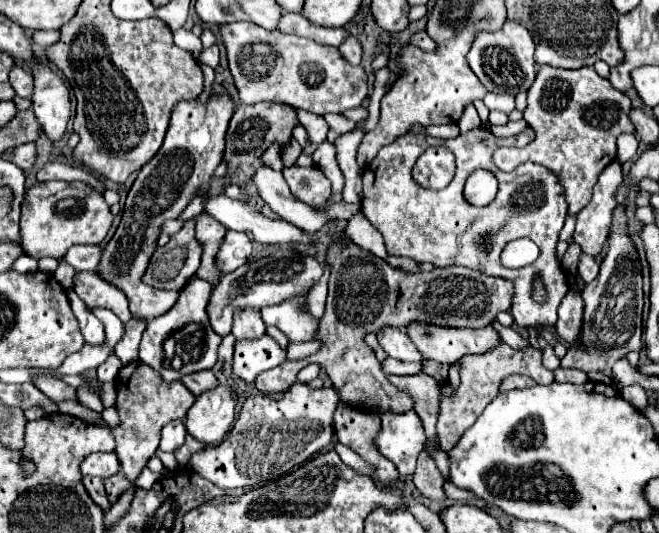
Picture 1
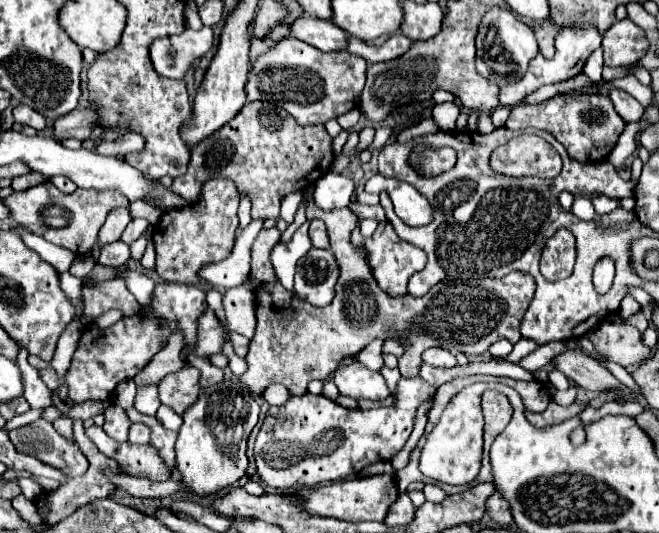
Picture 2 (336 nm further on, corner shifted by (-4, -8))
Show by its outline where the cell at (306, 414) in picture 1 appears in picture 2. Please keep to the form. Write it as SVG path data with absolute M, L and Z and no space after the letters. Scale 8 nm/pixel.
M402 376L402 380L396 386L396 396L394 396L396 404L378 408L378 410L348 410L348 408L342 408L340 404L328 400L322 394L314 396L310 392L306 392L302 396L292 396L282 406L270 406L270 410L266 412L262 430L258 432L256 448L254 448L258 474L266 486L276 488L276 490L294 490L298 486L314 488L318 484L336 482L336 480L344 480L352 474L358 474L362 468L366 468L368 464L372 464L376 460L390 460L404 448L406 440L410 438L412 426L414 426L416 408L430 394L434 394L434 388L426 380L422 380L418 376L416 378Z

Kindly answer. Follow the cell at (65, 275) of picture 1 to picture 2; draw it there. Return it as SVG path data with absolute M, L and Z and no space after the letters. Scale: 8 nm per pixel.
M84 254L84 256L76 256L76 260L72 262L72 266L70 266L68 272L70 272L72 276L76 276L76 278L86 278L92 268L94 268L92 256L90 256L90 254Z

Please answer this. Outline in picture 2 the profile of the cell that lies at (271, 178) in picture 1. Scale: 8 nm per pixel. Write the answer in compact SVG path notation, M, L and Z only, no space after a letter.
M320 220L310 222L310 240L312 240L312 246L316 246L316 248L330 248L324 222L320 222Z

